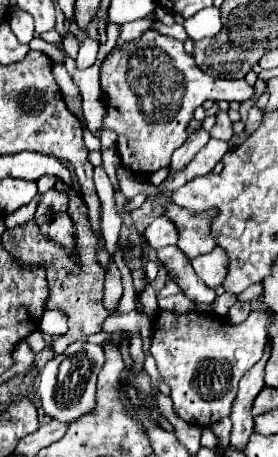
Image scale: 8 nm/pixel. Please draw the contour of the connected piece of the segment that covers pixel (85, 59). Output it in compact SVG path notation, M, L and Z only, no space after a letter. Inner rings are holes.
M87 38L80 46L76 58L76 66L79 70L85 70L94 64L97 58L99 42Z

